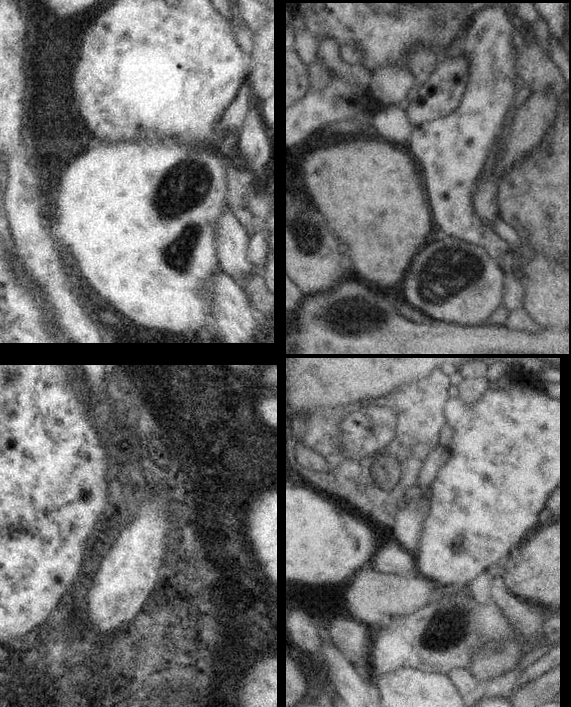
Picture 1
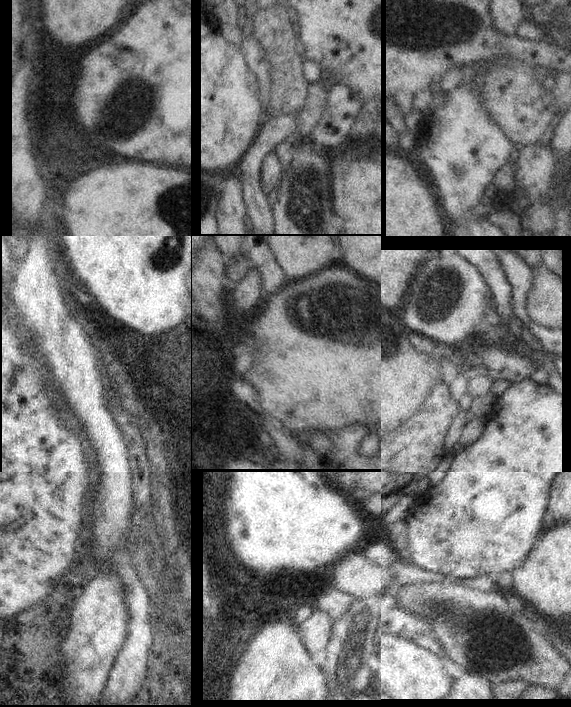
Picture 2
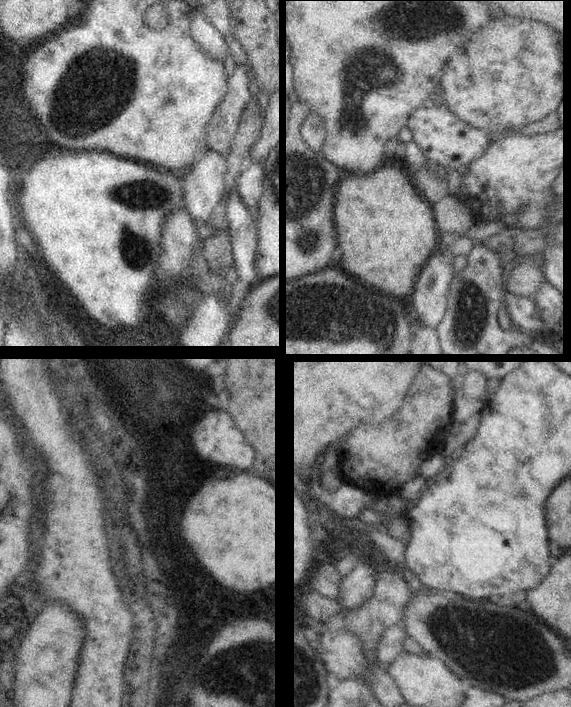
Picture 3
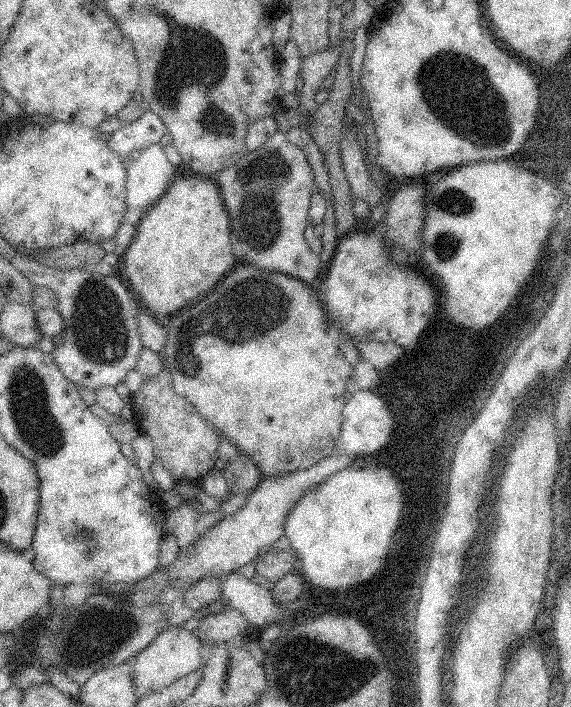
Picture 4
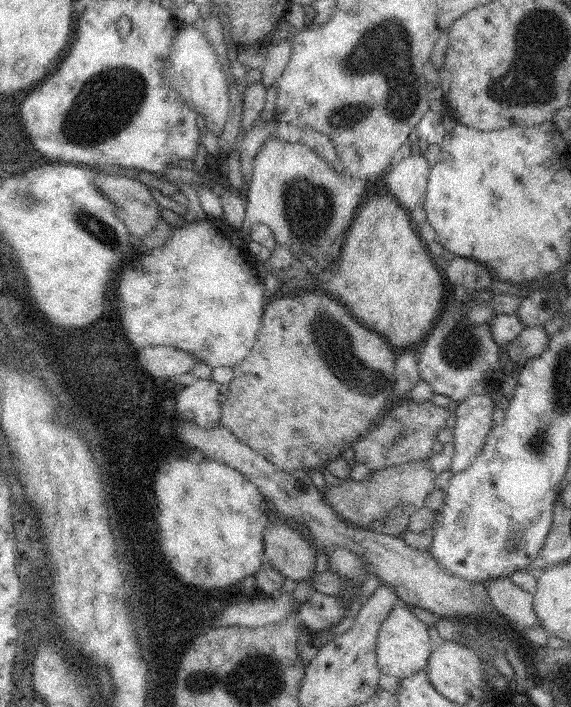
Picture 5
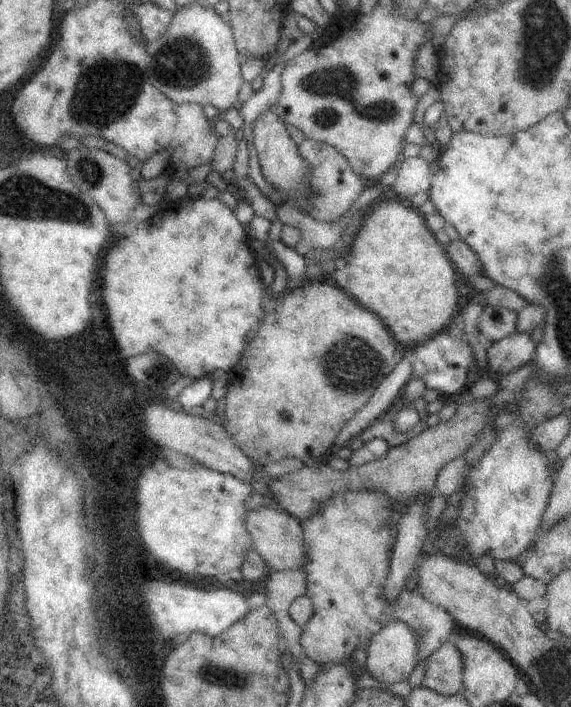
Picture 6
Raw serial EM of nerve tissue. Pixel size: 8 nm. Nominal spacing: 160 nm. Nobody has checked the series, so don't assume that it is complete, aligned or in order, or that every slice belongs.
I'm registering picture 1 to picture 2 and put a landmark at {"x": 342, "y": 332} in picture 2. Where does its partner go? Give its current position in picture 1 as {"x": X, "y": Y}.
{"x": 337, "y": 332}

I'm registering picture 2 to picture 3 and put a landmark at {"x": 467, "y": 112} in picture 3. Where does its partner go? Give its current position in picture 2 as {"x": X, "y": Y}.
{"x": 473, "y": 116}

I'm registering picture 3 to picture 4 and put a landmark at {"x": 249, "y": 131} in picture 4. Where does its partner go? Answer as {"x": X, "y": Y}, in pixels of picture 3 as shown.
{"x": 315, "y": 133}

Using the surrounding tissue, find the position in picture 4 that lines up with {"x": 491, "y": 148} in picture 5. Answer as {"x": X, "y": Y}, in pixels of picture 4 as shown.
{"x": 74, "y": 145}

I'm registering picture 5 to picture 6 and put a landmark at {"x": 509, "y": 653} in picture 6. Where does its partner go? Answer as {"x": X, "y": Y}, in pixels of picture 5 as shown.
{"x": 505, "y": 653}

